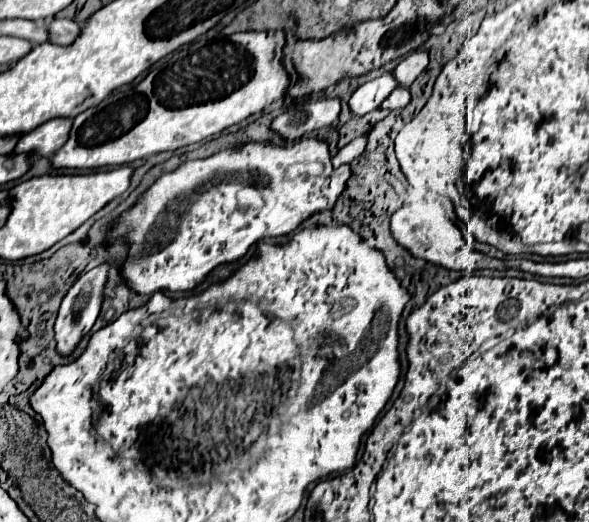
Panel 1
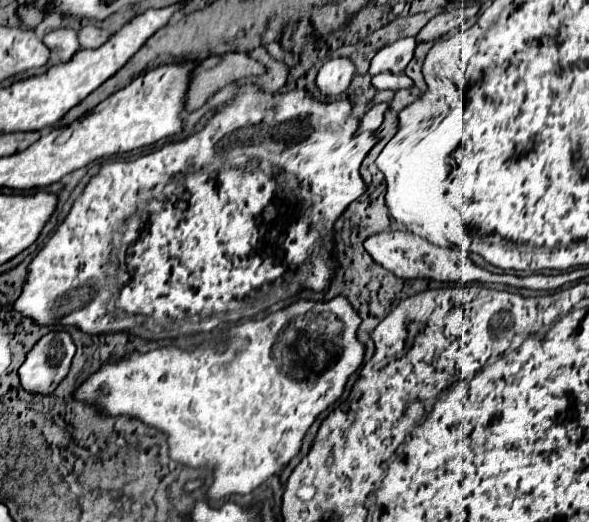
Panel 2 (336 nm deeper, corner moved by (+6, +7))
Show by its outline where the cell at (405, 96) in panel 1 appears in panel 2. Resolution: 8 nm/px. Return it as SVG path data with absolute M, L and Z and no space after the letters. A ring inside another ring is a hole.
M380 73L376 77L372 77L372 85L376 89L392 89L392 91L398 91L398 89L406 89L406 87L412 87L412 81L400 73L400 75L394 75L394 73Z

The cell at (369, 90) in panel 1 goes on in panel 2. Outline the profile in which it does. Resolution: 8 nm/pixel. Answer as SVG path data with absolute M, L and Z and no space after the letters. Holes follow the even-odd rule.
M404 37L392 45L386 45L372 59L370 75L378 75L378 73L386 73L386 71L402 73L414 55L414 47L416 47L414 37Z

